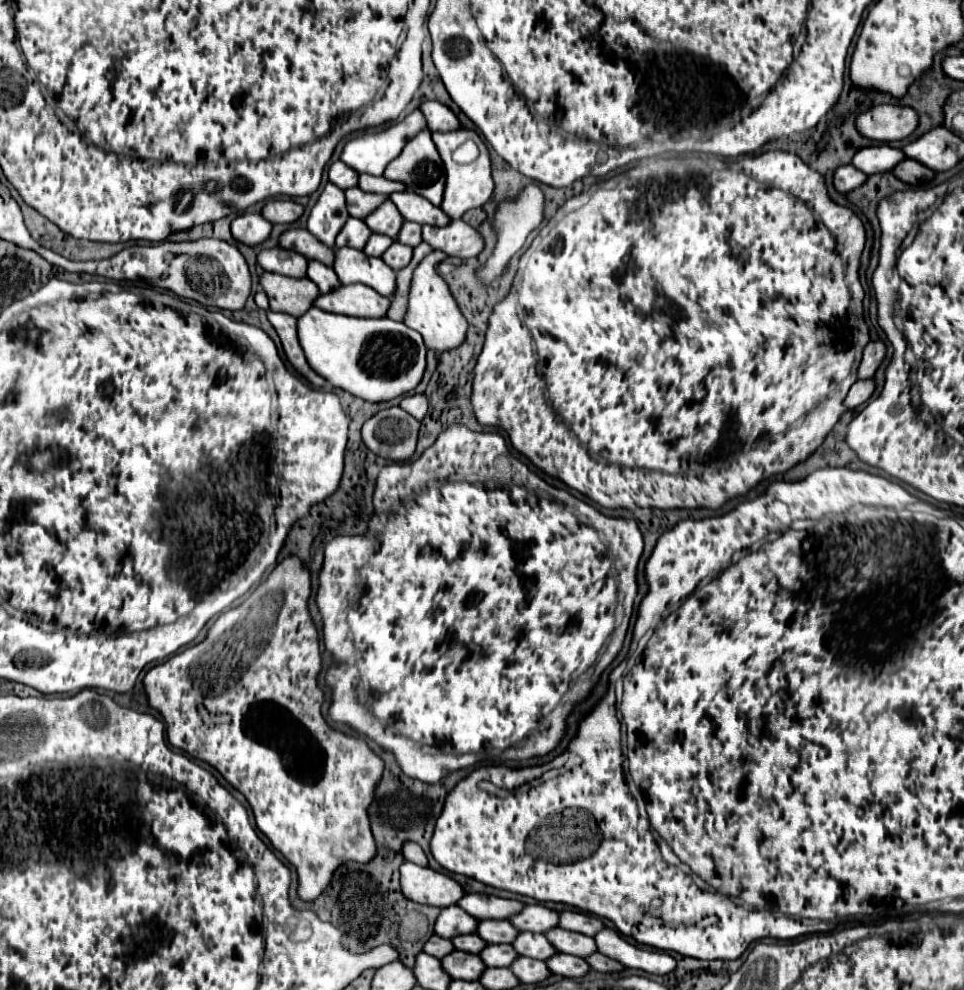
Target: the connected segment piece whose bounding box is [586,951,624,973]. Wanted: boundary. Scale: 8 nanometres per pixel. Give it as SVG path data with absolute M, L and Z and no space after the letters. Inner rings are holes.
M598 951L592 953L592 955L588 955L588 957L586 957L586 963L588 963L592 969L600 971L600 973L614 973L614 971L622 971L622 969L624 969L618 961L612 961L612 959L604 957L604 955L598 953Z

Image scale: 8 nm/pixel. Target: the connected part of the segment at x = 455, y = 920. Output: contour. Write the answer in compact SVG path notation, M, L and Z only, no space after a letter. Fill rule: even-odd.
M450 905L450 907L444 907L440 911L436 925L434 925L434 931L436 931L436 935L450 939L456 935L474 933L476 925L478 925L478 921L474 917L468 917L468 913L464 913L460 907Z

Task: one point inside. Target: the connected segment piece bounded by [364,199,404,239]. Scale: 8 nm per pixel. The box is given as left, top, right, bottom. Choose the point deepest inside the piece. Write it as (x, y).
(386, 219)

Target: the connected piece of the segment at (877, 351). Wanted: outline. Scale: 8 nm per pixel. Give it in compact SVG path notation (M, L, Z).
M872 341L866 345L864 349L864 355L862 355L862 363L858 367L858 379L870 379L874 377L878 365L882 363L886 355L886 347L882 341Z

